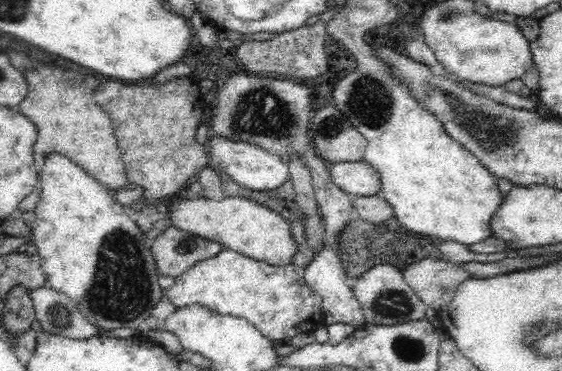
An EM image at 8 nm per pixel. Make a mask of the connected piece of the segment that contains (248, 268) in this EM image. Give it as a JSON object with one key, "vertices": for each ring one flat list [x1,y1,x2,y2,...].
{"vertices":[[222,249,220,253,203,259,188,268,183,275,175,279,173,287,166,289,171,302,178,307,186,307,198,303,210,307,212,311,222,315,234,316,248,320,270,341,288,342,300,333,311,333,324,323,323,299,304,280,302,270,292,262,284,265,272,265,265,261,255,260,232,249]]}

